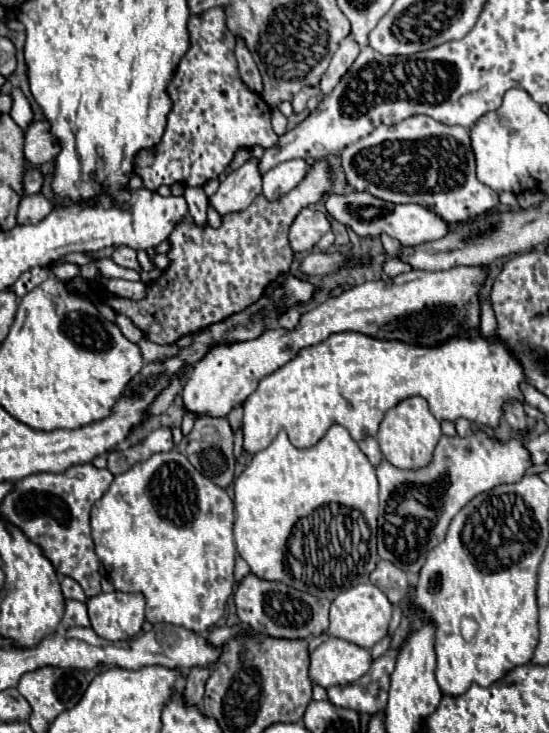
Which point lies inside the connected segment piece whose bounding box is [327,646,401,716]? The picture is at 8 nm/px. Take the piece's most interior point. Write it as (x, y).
(369, 694)

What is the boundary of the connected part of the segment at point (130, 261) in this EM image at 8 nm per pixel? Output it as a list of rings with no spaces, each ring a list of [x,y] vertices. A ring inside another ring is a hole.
[[[119,246],[115,252],[113,252],[113,258],[111,258],[115,264],[123,266],[123,268],[131,268],[131,270],[137,270],[141,272],[141,266],[137,262],[137,252],[133,248],[127,248],[127,246]]]

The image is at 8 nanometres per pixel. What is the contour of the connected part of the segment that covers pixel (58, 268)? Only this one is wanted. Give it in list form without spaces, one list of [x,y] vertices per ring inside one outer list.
[[[65,262],[65,264],[53,264],[53,266],[49,266],[49,270],[51,270],[51,272],[55,274],[55,278],[61,280],[63,284],[73,282],[75,278],[81,278],[79,264],[69,264],[69,262]]]

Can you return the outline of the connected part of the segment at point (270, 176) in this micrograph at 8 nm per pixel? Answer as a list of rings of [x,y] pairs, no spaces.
[[[291,160],[277,164],[263,176],[263,196],[267,200],[279,200],[291,192],[307,174],[307,164],[303,160]]]

